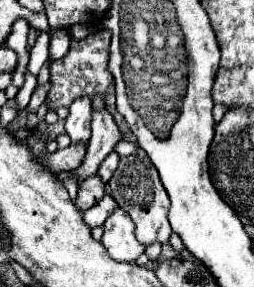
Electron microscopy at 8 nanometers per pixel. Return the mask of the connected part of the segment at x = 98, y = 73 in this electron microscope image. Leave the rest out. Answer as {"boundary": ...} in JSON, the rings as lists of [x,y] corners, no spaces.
{"boundary":[[[100,30],[96,34],[90,34],[84,40],[70,38],[68,54],[60,60],[50,60],[50,92],[46,96],[46,104],[48,104],[50,110],[56,110],[60,106],[68,108],[80,96],[88,96],[88,98],[100,96],[100,98],[104,98],[106,110],[114,116],[120,132],[128,134],[130,128],[122,120],[122,116],[116,112],[116,106],[114,106],[114,80],[112,80],[112,74],[106,68],[108,46],[110,46],[110,32],[108,30]]]}

